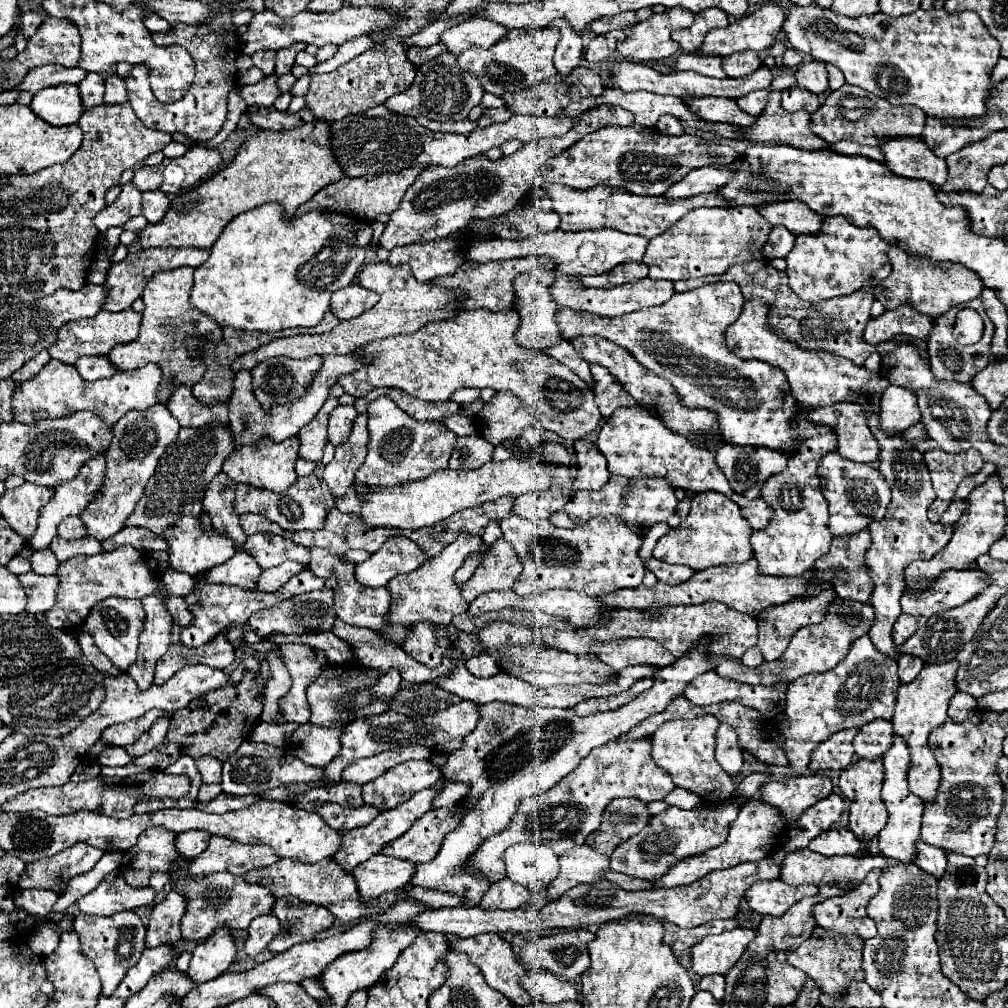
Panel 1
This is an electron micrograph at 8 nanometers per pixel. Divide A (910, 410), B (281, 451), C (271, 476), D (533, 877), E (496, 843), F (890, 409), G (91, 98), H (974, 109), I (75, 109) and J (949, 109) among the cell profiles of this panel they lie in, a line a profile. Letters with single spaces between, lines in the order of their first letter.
A F
B C
D
E
G
H J
I

